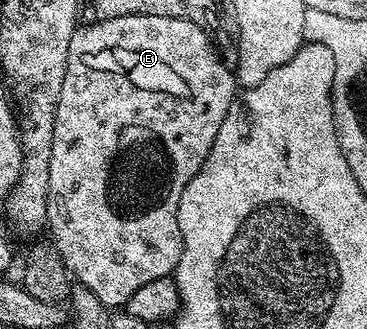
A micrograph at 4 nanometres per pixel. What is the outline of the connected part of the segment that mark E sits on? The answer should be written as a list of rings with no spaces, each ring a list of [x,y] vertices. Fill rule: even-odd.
[[[118,16],[117,18],[109,18],[108,20],[95,20],[84,26],[76,27],[75,37],[69,42],[69,58],[67,59],[67,69],[65,70],[65,82],[61,90],[61,98],[59,105],[55,111],[55,125],[53,126],[53,138],[51,139],[51,159],[48,162],[48,182],[53,186],[53,198],[47,201],[47,211],[49,213],[50,223],[55,223],[57,231],[63,235],[63,241],[58,241],[57,247],[60,256],[67,263],[68,269],[73,273],[74,279],[78,281],[82,287],[87,288],[93,294],[97,294],[100,302],[112,310],[119,310],[126,305],[129,298],[133,298],[133,294],[137,294],[137,290],[141,290],[141,286],[145,286],[145,282],[153,282],[162,276],[171,276],[183,253],[183,235],[179,229],[179,203],[181,202],[181,194],[185,190],[185,186],[197,174],[197,170],[203,165],[206,160],[209,150],[213,146],[213,138],[217,138],[217,130],[221,130],[221,122],[225,118],[225,114],[230,110],[231,105],[237,100],[237,81],[230,67],[219,61],[219,56],[216,45],[213,43],[210,36],[196,26],[193,21],[184,17],[177,18],[157,18],[156,16]]]

